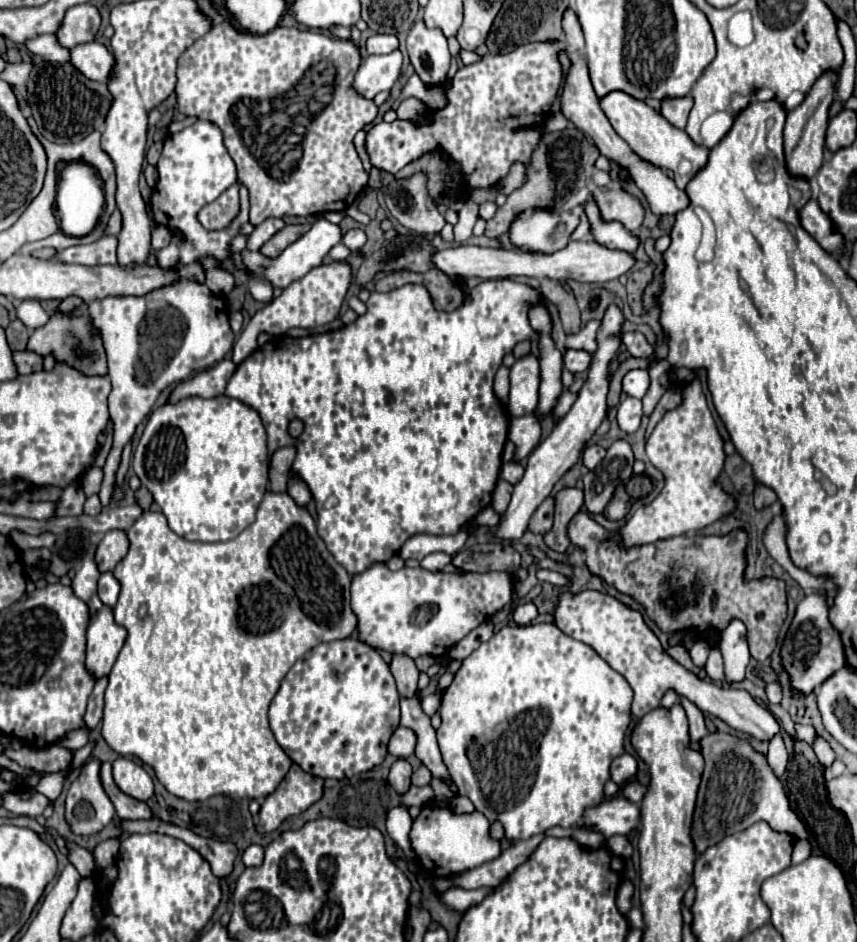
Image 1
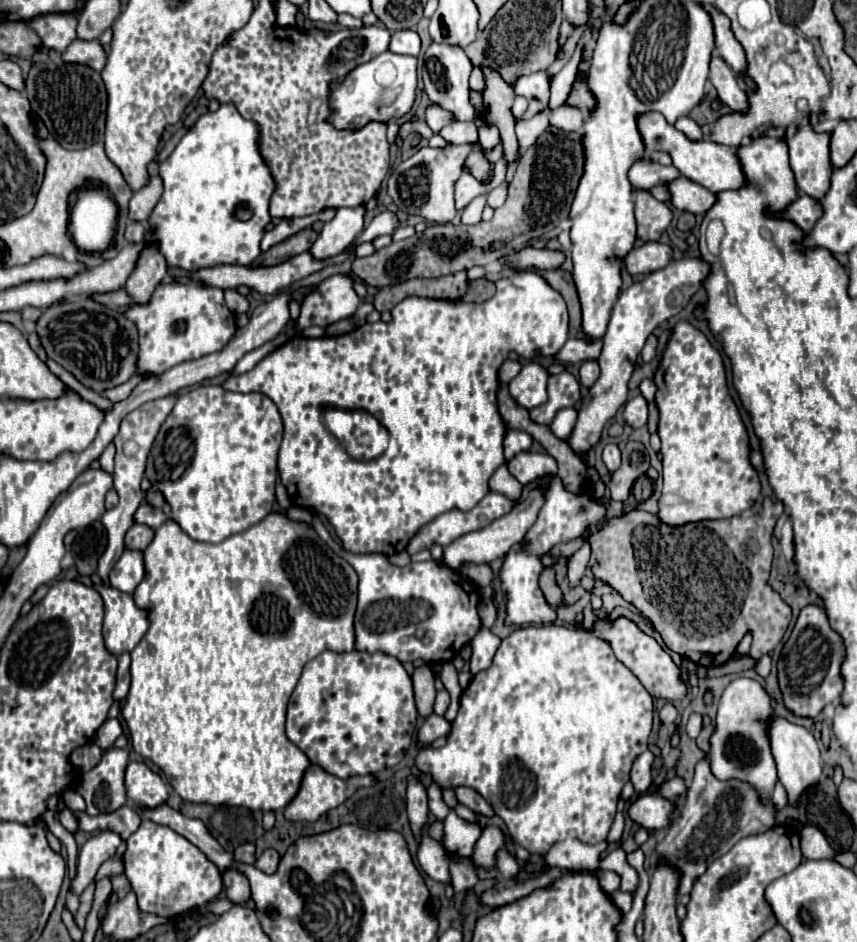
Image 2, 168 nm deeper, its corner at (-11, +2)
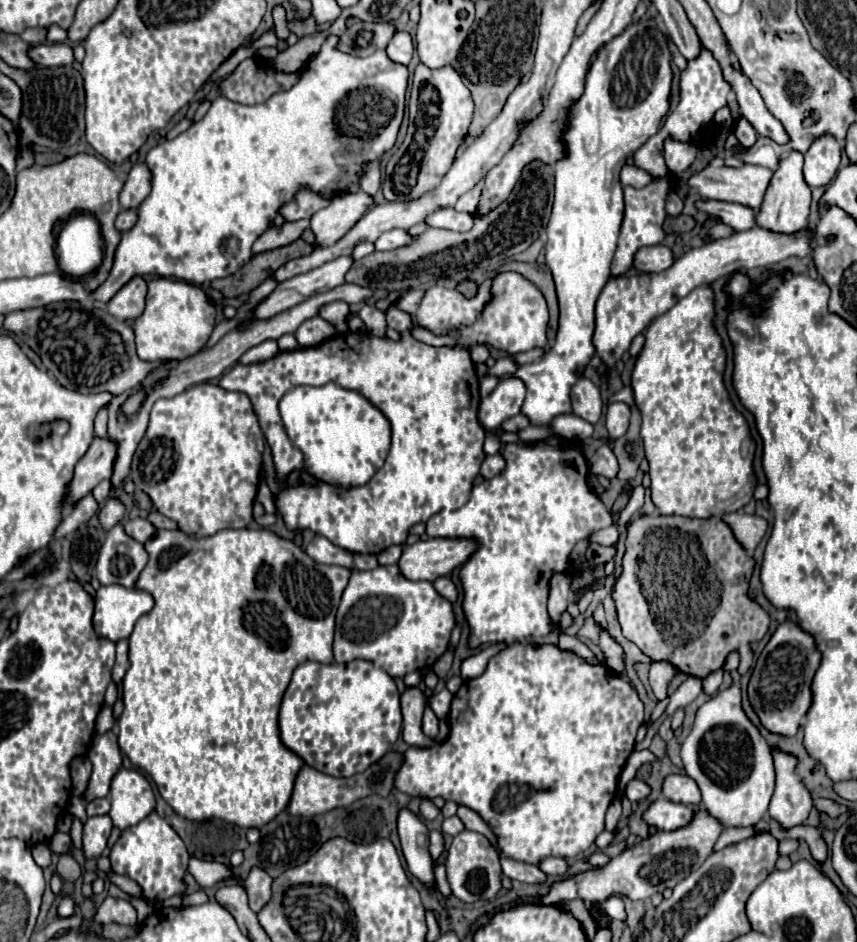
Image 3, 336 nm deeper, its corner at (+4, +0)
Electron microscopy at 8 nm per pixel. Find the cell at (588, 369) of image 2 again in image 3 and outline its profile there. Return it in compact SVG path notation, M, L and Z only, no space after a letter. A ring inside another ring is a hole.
M580 377L572 391L570 391L570 397L572 397L572 411L576 415L580 415L582 419L590 421L590 423L596 423L602 415L602 399L600 399L600 389L586 377Z

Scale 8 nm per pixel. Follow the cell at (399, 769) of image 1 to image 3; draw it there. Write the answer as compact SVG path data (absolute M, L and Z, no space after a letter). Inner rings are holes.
M400 809L398 837L410 873L416 875L428 889L432 889L434 867L432 867L432 857L428 853L428 829L424 821L416 817L410 809Z

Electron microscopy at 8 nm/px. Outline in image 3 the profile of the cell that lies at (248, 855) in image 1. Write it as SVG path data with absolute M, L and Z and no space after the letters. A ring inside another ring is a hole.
M252 867L250 875L244 881L248 893L249 906L252 911L260 911L260 907L270 899L272 877L262 867Z

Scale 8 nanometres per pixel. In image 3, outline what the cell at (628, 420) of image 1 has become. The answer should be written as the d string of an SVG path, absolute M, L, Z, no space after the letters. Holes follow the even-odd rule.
M610 403L606 409L606 429L608 435L614 439L622 437L628 431L630 421L630 407L626 403Z

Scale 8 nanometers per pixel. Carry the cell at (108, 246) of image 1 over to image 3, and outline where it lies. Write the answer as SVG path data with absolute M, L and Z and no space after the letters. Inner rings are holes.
M120 211L118 219L116 219L116 229L118 229L120 233L124 233L124 231L132 229L134 223L136 223L136 213L134 213L134 211Z

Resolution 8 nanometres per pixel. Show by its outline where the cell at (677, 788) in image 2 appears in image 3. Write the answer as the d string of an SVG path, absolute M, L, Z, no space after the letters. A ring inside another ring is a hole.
M668 775L662 785L662 797L694 807L700 803L700 789L696 787L696 781L688 775Z

